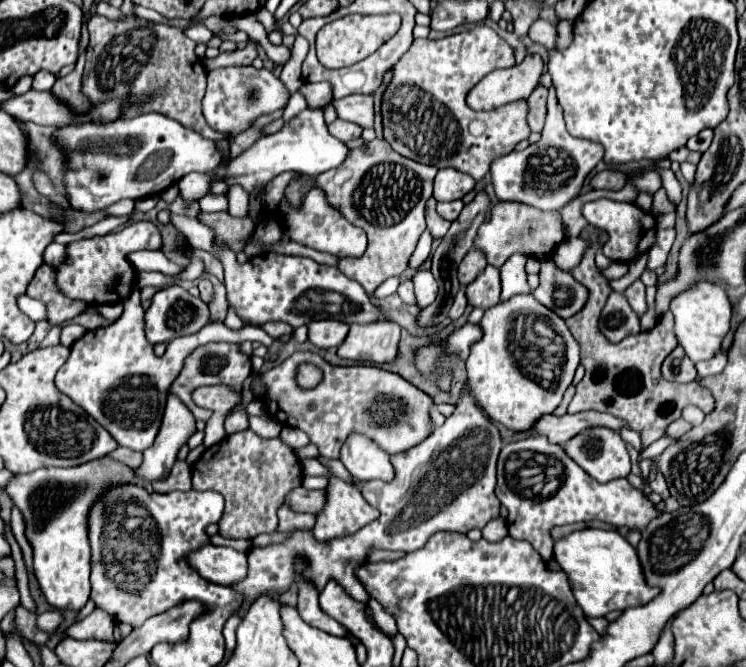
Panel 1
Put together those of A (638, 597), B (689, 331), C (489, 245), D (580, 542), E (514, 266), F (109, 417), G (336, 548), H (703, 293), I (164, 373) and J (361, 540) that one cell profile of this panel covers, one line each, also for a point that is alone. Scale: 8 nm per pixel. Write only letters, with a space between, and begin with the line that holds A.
A D
B H
C
E
F I
G J

